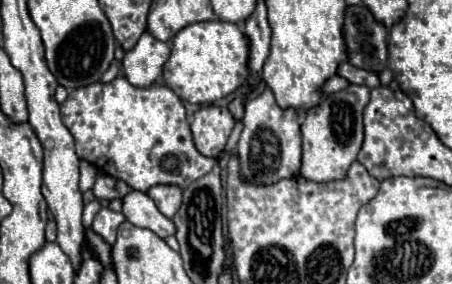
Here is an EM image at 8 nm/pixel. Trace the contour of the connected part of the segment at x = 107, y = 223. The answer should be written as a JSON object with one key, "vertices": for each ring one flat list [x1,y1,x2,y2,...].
{"vertices":[[102,207,96,217,94,217,94,223,92,223,92,229,104,239,108,241,110,245,116,241,116,229,120,227,120,223,124,221,126,217,122,213,116,213,108,207]]}

